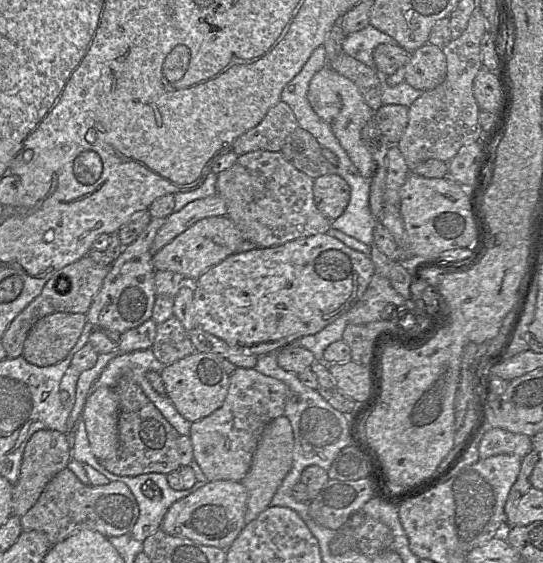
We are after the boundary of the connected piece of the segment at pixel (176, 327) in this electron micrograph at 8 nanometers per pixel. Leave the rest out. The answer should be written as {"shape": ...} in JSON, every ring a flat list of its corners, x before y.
{"shape":[[173,316,165,322,157,324,151,350,155,358,164,366,195,352,188,332]]}

